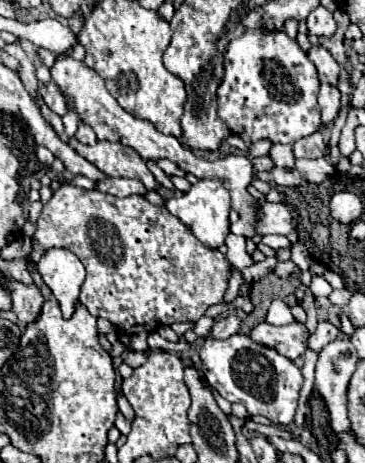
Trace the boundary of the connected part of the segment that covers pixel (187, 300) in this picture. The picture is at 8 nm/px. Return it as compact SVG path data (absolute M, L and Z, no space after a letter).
M63 185L45 203L37 219L33 251L27 259L37 263L37 259L51 247L71 249L81 259L87 269L87 277L81 287L79 301L87 305L91 315L109 319L127 335L141 331L153 333L159 325L173 325L179 321L197 323L211 305L223 303L233 273L233 265L223 253L209 245L203 245L165 207L157 207L141 195L129 195L119 199L101 191L87 191L75 185Z

